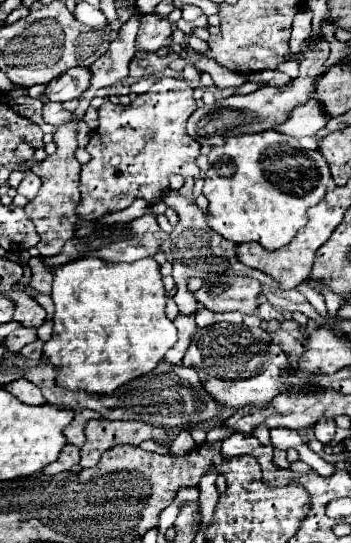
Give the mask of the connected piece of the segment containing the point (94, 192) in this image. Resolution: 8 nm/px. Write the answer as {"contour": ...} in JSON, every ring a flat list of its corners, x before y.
{"contour":[[171,77,158,79,149,91,137,95,131,105,105,101,99,107,99,127,93,131,93,139,89,139,89,145,85,147,91,153,91,161,81,167,81,207,77,213,83,219,97,219,129,207,137,197,157,203,161,195,169,191,169,175,179,173,183,177,199,177,201,169,195,165,195,159,199,157,199,143,185,131,185,123,195,109,193,89,187,81]]}

